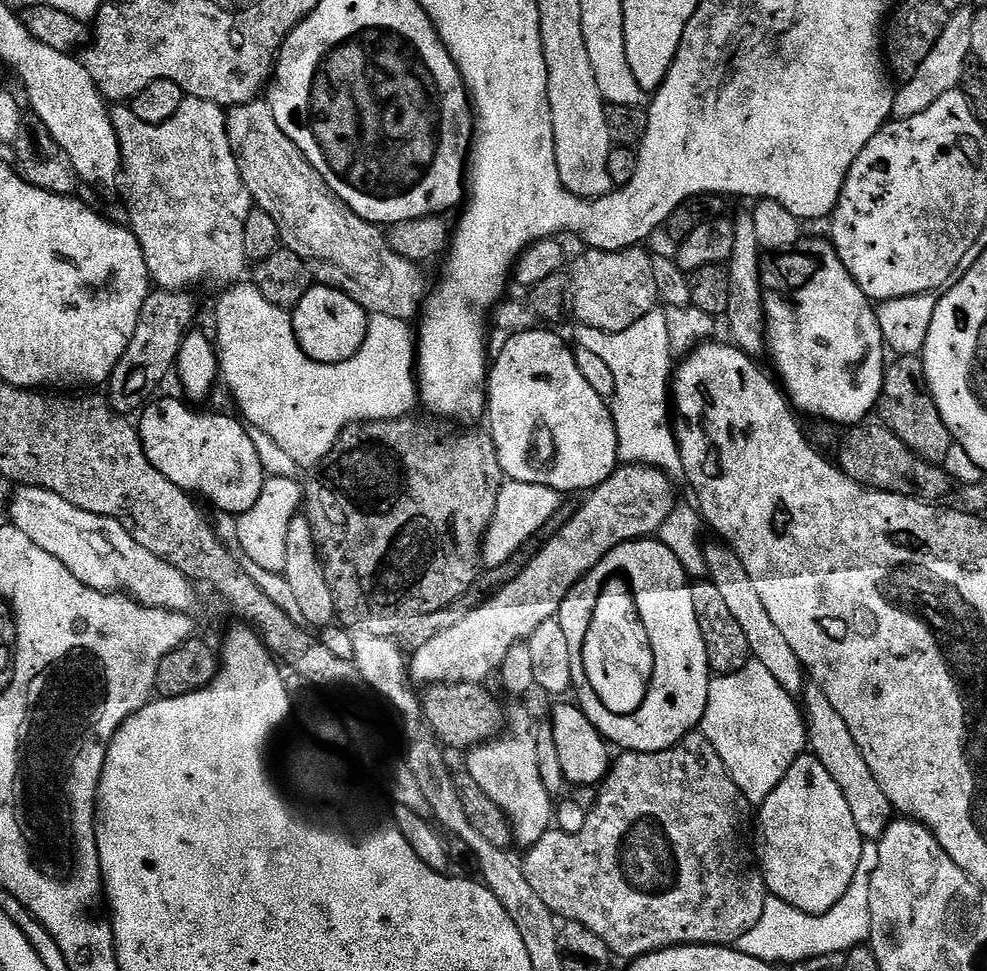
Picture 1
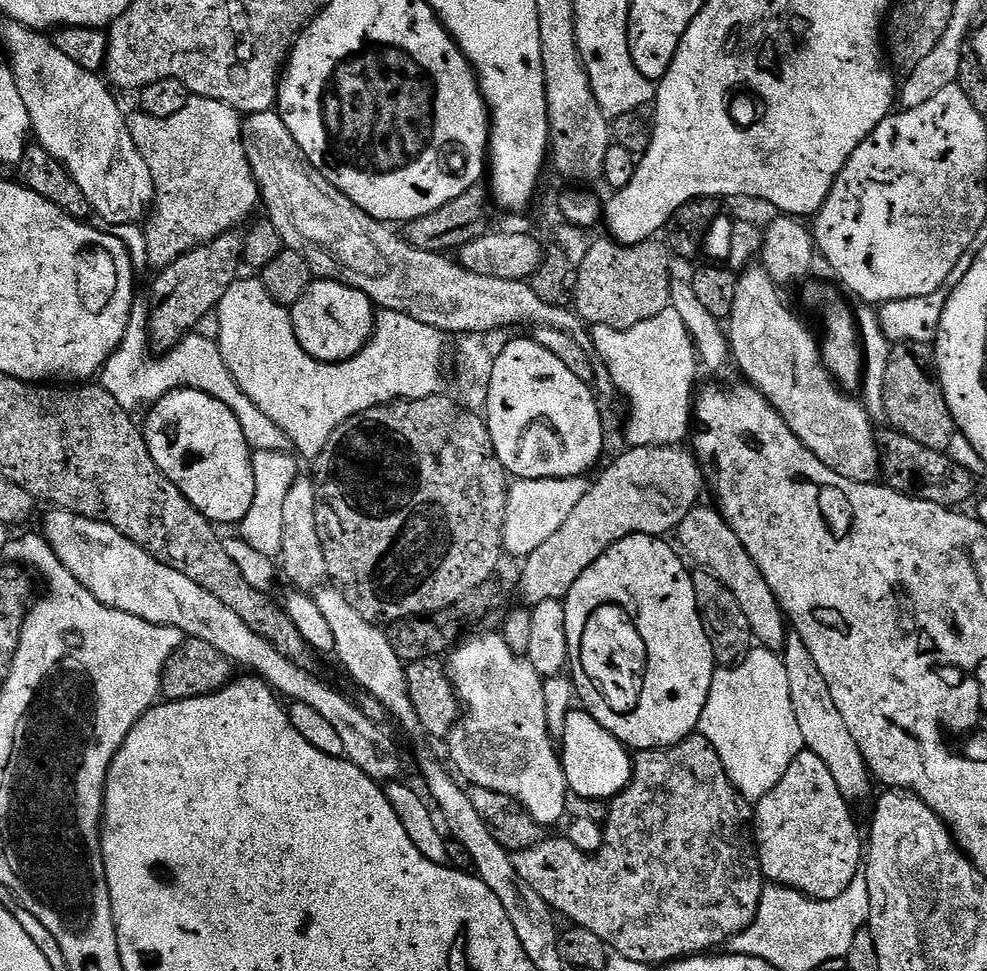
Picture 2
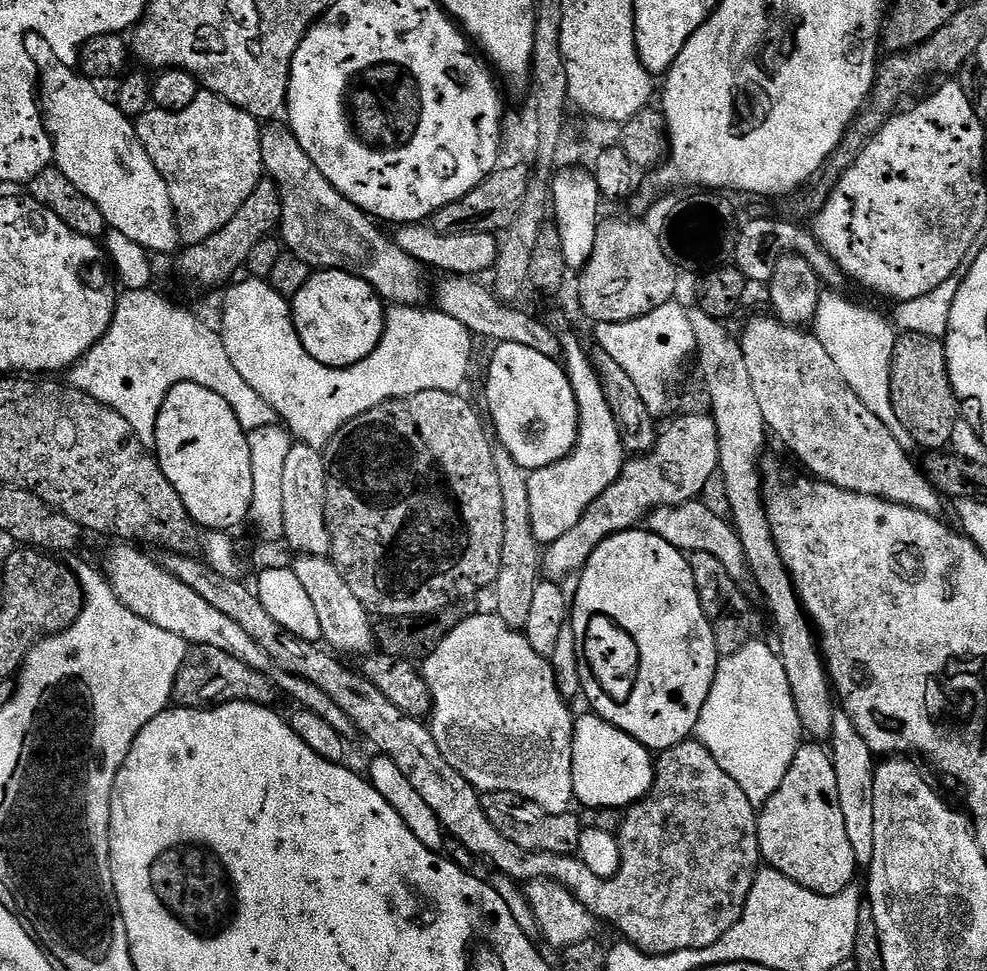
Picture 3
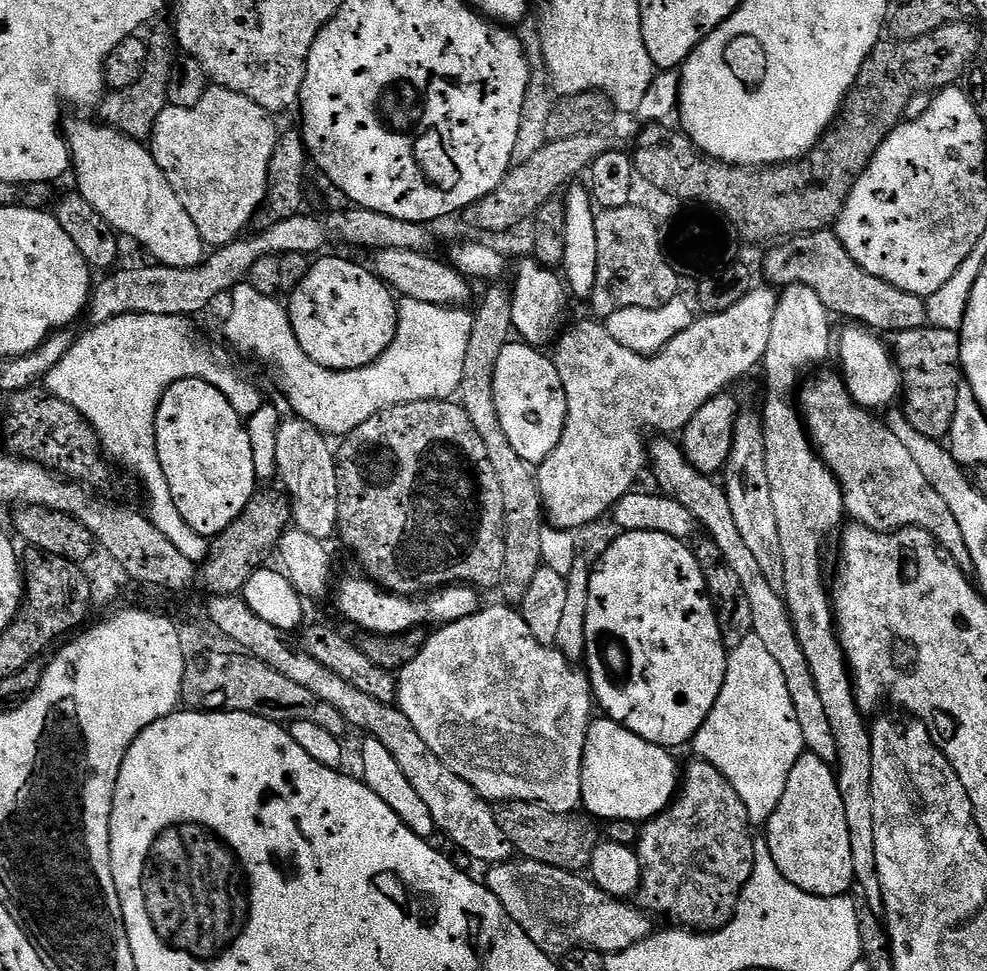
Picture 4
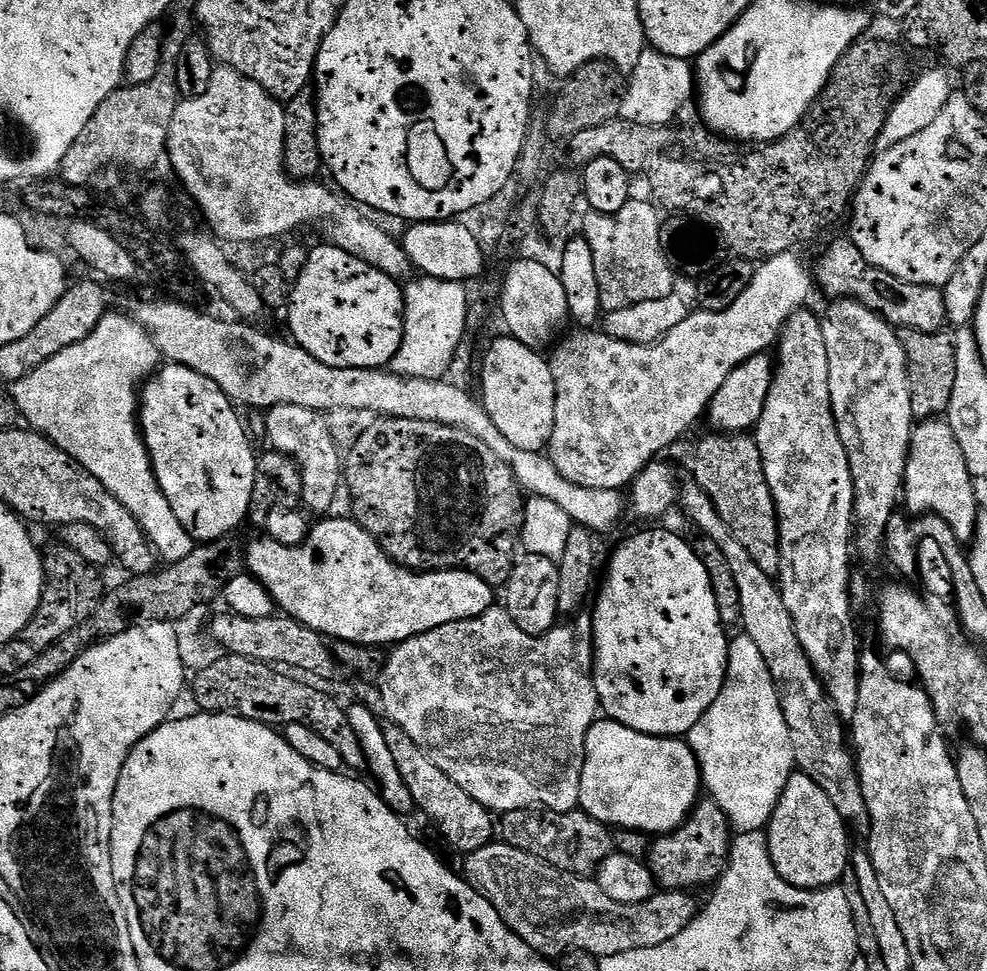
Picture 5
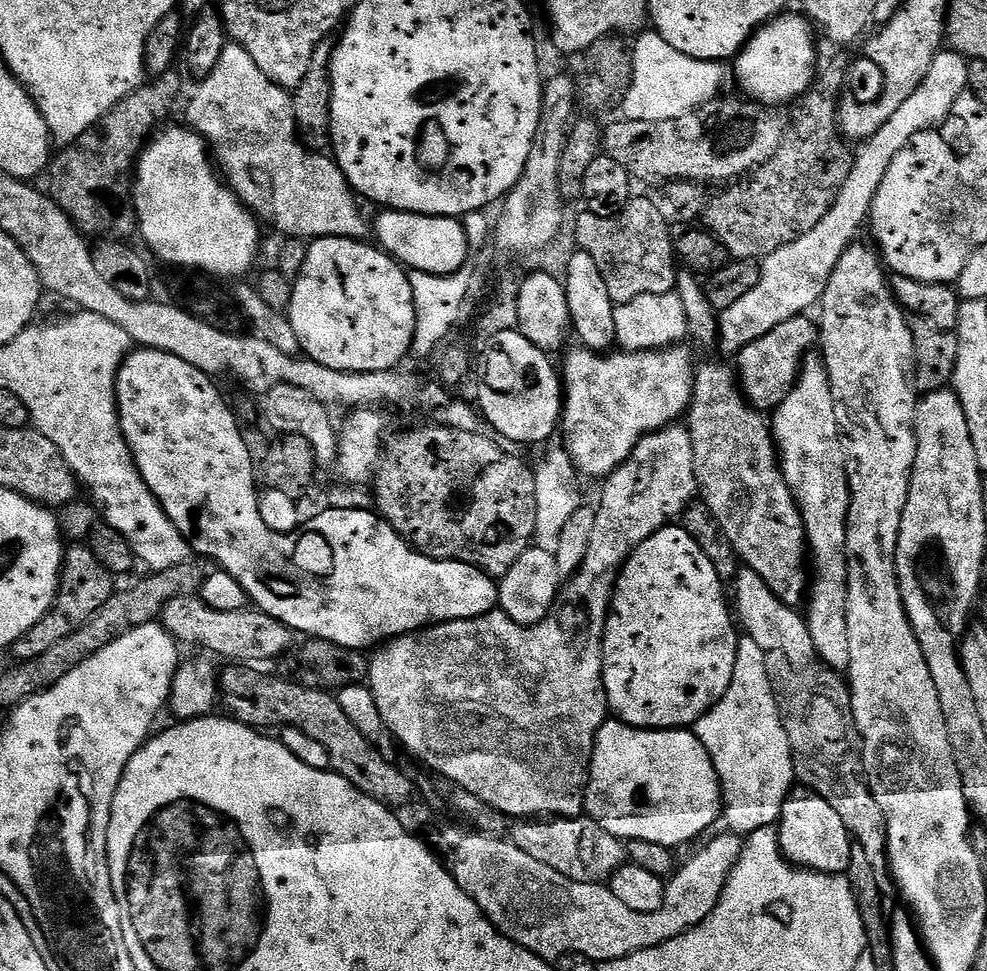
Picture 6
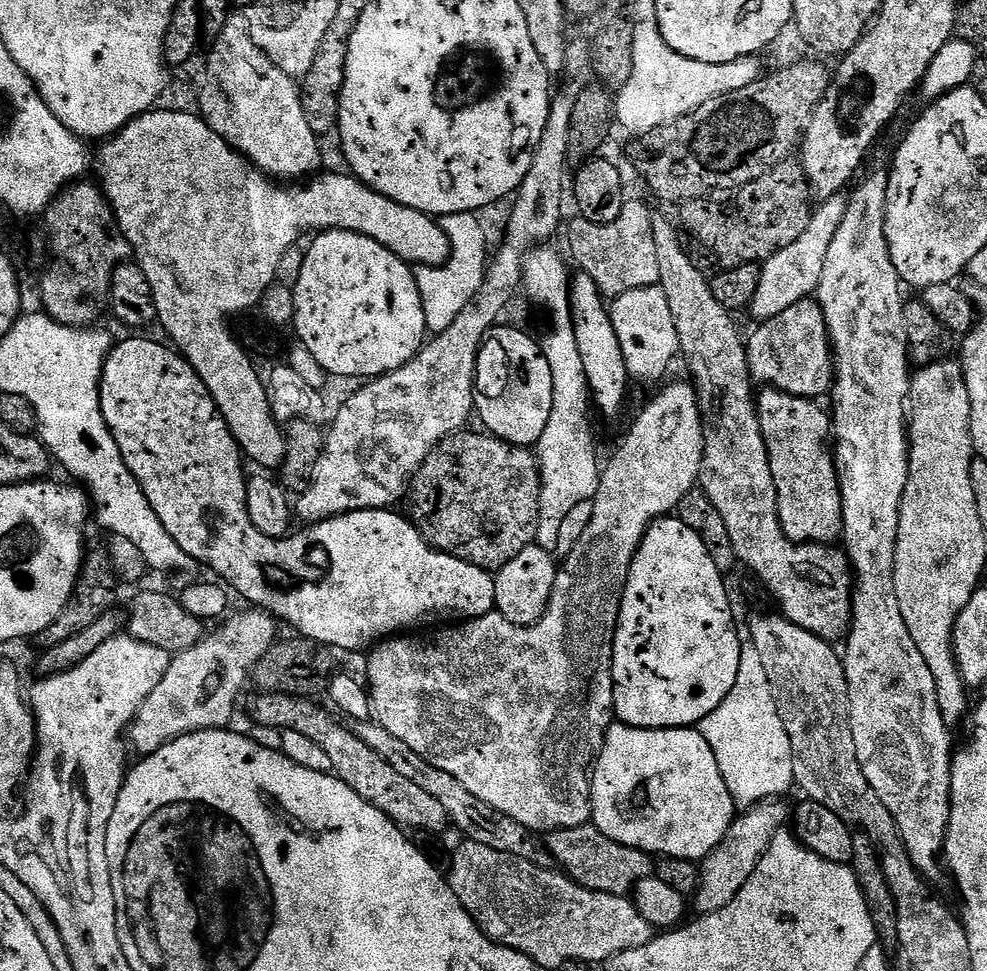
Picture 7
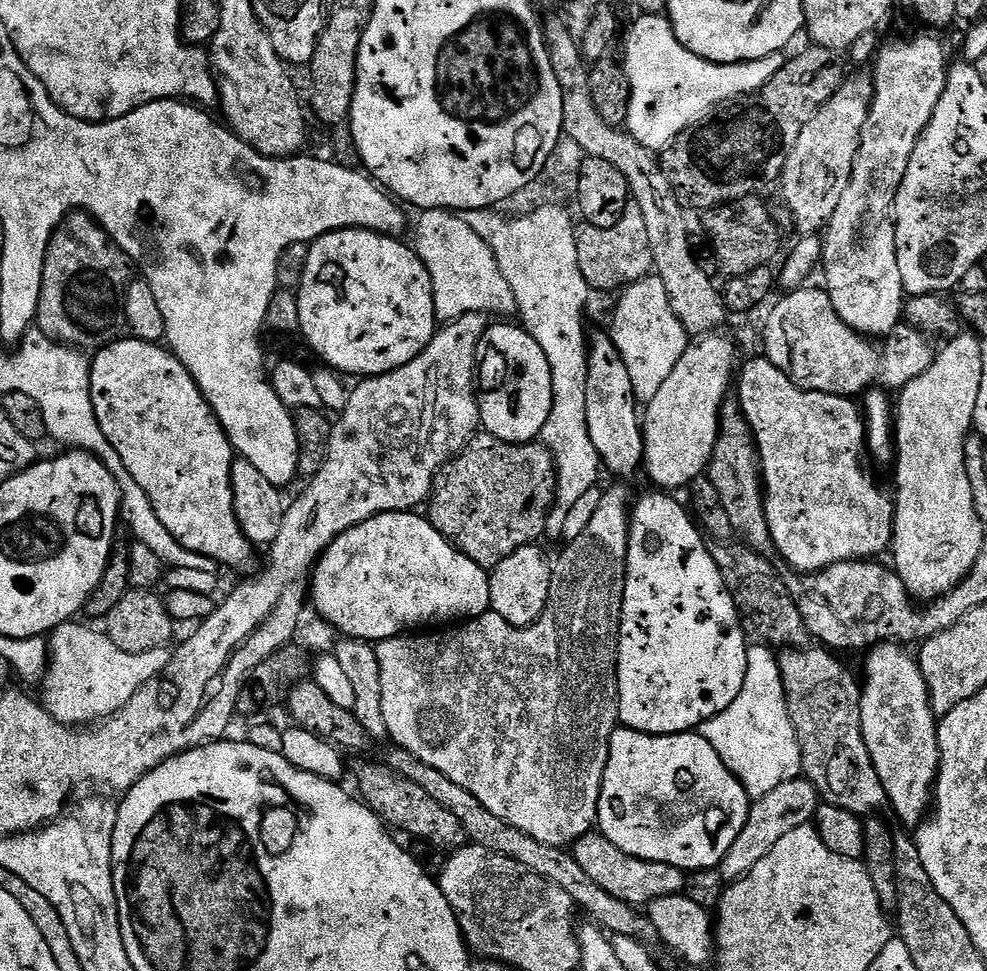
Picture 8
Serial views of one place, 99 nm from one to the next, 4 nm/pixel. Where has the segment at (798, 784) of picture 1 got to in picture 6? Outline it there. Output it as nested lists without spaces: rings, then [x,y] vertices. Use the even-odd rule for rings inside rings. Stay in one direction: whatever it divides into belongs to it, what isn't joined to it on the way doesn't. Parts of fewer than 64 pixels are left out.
[[[803,794],[789,795],[782,806],[778,821],[780,833],[780,853],[798,868],[807,868],[809,872],[825,872],[827,876],[839,876],[847,873],[850,866],[853,839],[848,835],[842,818],[821,796]]]

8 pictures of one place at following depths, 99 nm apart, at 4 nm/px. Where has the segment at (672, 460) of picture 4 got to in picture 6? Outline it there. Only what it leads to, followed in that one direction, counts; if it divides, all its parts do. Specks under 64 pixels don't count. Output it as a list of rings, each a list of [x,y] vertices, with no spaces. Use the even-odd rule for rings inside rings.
[[[741,567],[737,571],[734,581],[736,587],[736,604],[734,600],[734,612],[738,617],[739,627],[742,629],[743,635],[754,638],[754,642],[762,650],[762,658],[766,658],[766,674],[770,674],[770,682],[772,683],[772,693],[776,696],[776,705],[780,711],[782,718],[782,726],[786,730],[786,734],[790,738],[790,750],[792,751],[792,765],[796,771],[795,779],[805,784],[809,793],[821,796],[826,802],[830,802],[832,809],[838,813],[838,818],[842,818],[843,824],[846,826],[848,835],[852,837],[855,843],[862,846],[862,850],[866,850],[866,858],[870,862],[870,867],[874,870],[874,878],[878,878],[880,885],[884,886],[889,883],[890,869],[888,866],[888,835],[886,834],[886,818],[882,814],[882,806],[878,806],[878,802],[873,798],[872,792],[868,789],[866,777],[862,771],[862,741],[860,735],[856,733],[856,723],[854,722],[854,714],[852,713],[852,693],[845,679],[836,672],[833,672],[823,660],[817,656],[814,650],[814,644],[810,642],[810,632],[805,617],[796,613],[796,610],[789,605],[781,603],[780,599],[773,594],[766,582],[762,582],[762,578],[758,578],[758,574],[754,574],[754,570]]]

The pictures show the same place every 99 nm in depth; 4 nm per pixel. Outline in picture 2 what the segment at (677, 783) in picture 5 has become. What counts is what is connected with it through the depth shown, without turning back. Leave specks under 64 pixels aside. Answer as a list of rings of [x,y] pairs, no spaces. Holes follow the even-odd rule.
[[[574,710],[566,718],[566,730],[562,737],[560,761],[564,764],[564,773],[568,791],[573,797],[585,800],[611,801],[632,781],[633,757],[629,749],[610,730],[606,730],[592,717],[591,711]]]

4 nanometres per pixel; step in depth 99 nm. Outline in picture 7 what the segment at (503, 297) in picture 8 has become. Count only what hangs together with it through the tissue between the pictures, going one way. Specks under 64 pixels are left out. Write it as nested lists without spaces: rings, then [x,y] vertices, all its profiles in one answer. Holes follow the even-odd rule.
[[[459,212],[439,217],[442,230],[452,243],[452,257],[445,264],[421,264],[415,269],[429,333],[445,332],[450,322],[454,322],[454,318],[458,318],[458,314],[466,310],[470,298],[474,298],[474,294],[478,294],[482,286],[489,266],[490,251],[488,252],[488,236],[480,225],[480,218],[475,212]]]

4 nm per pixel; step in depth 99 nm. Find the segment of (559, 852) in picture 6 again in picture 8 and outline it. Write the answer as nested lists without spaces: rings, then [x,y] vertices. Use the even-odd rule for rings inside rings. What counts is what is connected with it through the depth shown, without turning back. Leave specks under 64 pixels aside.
[[[599,831],[587,832],[582,839],[571,845],[570,851],[591,881],[602,886],[611,897],[621,899],[622,902],[647,906],[662,896],[678,896],[685,891],[684,869],[670,866],[666,862],[634,858],[634,854],[626,854],[626,850],[618,850],[618,846],[614,846],[614,842],[610,842]]]

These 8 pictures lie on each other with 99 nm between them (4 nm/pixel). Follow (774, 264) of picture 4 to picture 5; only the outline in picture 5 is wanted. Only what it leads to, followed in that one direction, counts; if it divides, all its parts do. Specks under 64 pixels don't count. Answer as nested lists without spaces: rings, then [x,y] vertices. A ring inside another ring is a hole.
[[[851,239],[836,240],[820,256],[816,268],[814,264],[814,284],[833,301],[856,300],[877,312],[885,322],[897,330],[934,334],[945,331],[949,327],[946,314],[946,298],[943,288],[922,286],[918,282],[902,282],[902,278],[894,278],[894,274],[886,274],[878,266],[866,262],[862,258],[862,250],[853,244]]]

